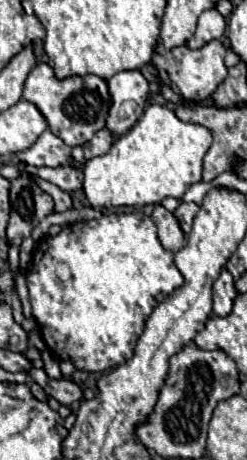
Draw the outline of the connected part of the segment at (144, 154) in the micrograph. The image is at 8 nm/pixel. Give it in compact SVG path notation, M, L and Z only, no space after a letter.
M149 104L137 124L119 136L107 154L87 160L83 192L93 208L145 206L163 198L181 198L191 184L201 182L203 156L211 140L207 128L181 122L161 104Z

